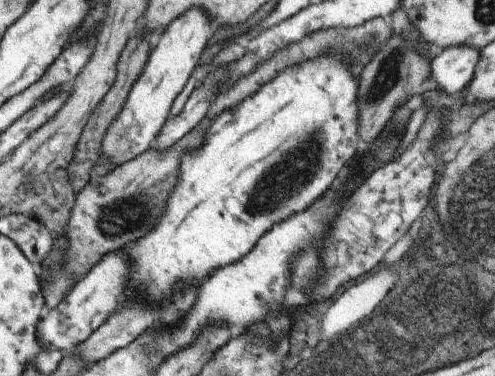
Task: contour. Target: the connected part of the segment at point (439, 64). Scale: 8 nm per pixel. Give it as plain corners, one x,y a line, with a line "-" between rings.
450,46
429,61
429,77
442,93
458,93
467,86
479,51
464,46

